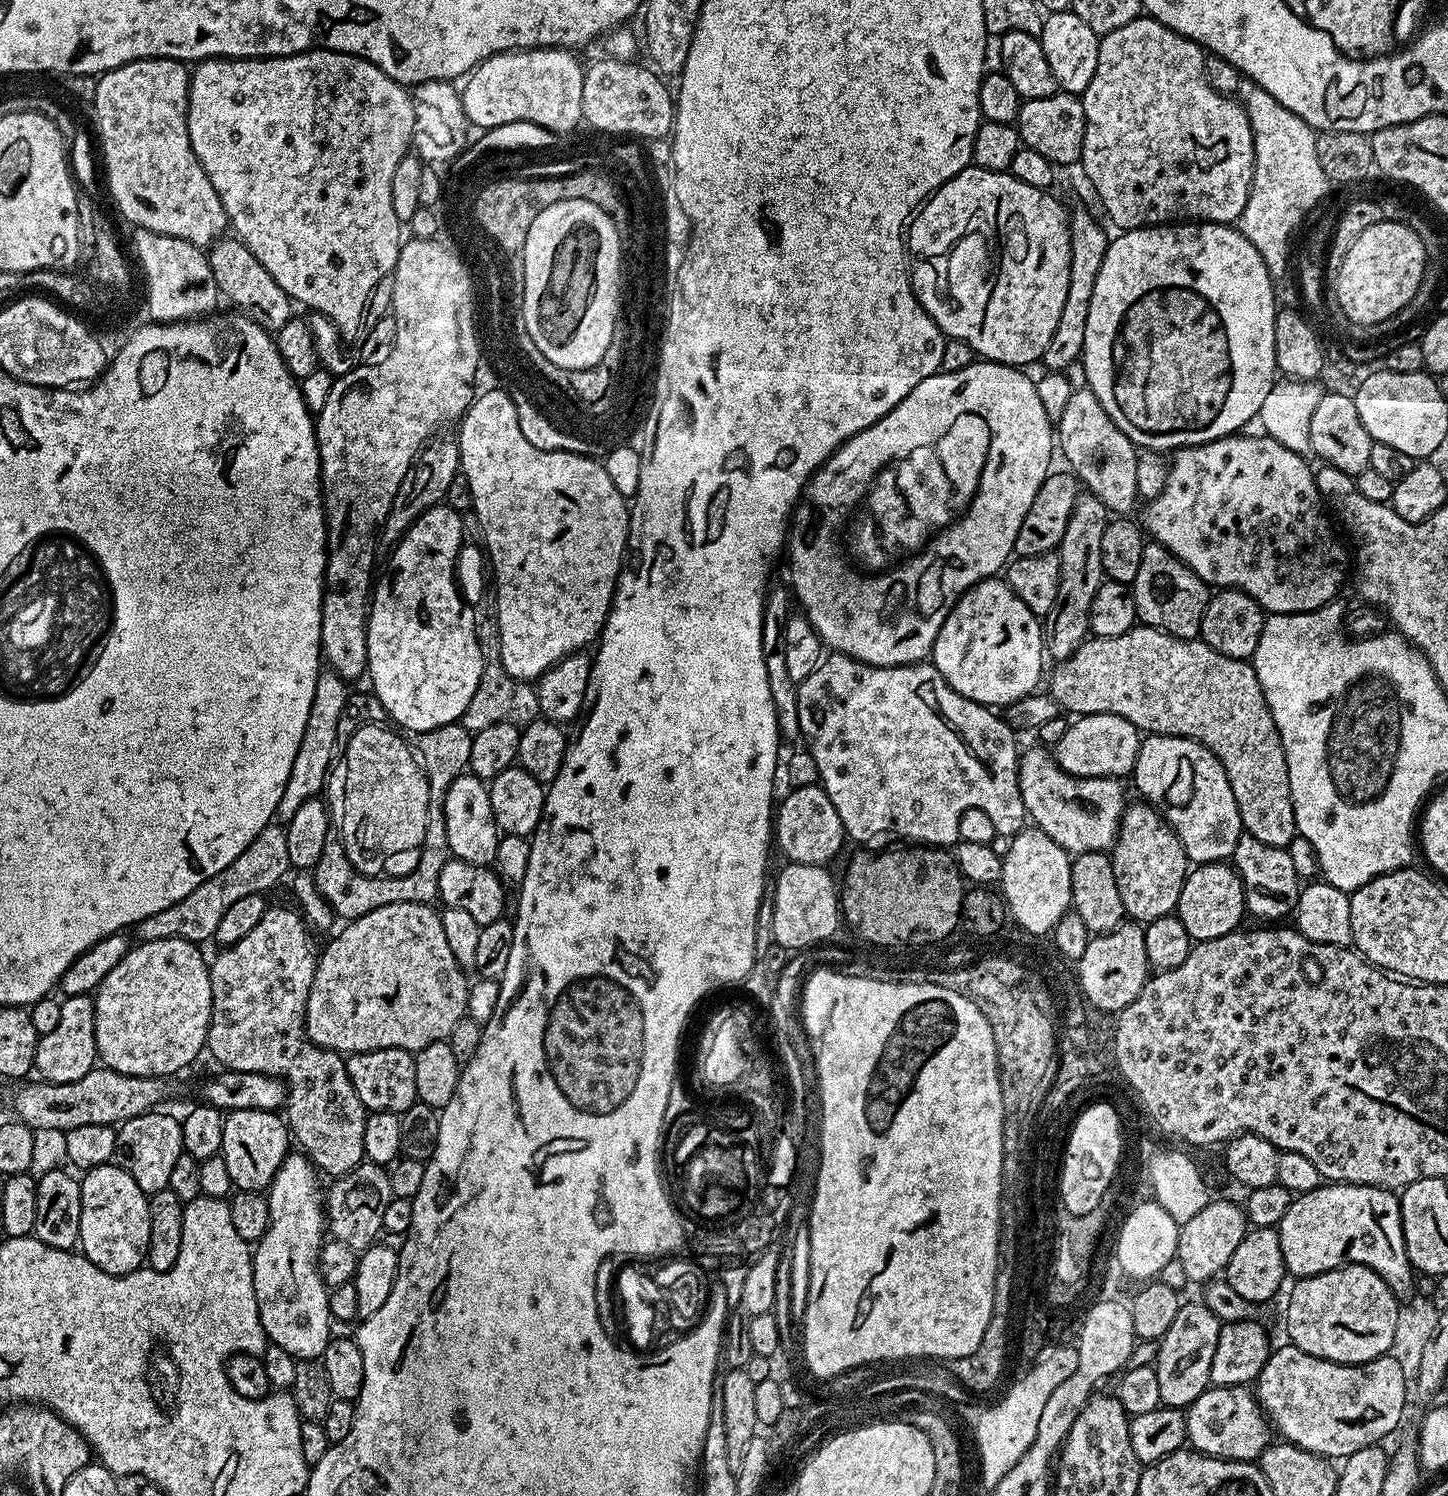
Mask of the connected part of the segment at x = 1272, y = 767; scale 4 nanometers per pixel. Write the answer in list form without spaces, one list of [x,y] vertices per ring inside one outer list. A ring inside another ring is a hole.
[[[1133,626],[1126,634],[1118,634],[1114,638],[1102,638],[1101,636],[1092,636],[1085,639],[1083,644],[1070,654],[1070,658],[1059,661],[1055,665],[1056,669],[1052,672],[1052,677],[1048,680],[1047,695],[1052,697],[1052,701],[1065,713],[1076,712],[1077,717],[1089,716],[1090,714],[1114,714],[1126,718],[1129,722],[1140,729],[1141,733],[1151,734],[1153,736],[1181,736],[1191,740],[1199,740],[1202,746],[1206,746],[1216,755],[1218,762],[1226,770],[1226,778],[1234,790],[1234,802],[1238,802],[1238,814],[1240,815],[1240,827],[1245,833],[1258,842],[1266,842],[1266,846],[1278,846],[1287,848],[1288,843],[1297,836],[1296,819],[1294,818],[1294,802],[1290,794],[1290,774],[1286,766],[1286,758],[1282,750],[1282,738],[1274,726],[1274,718],[1270,714],[1270,708],[1266,706],[1266,698],[1262,694],[1262,686],[1258,682],[1258,674],[1254,674],[1251,663],[1248,660],[1235,660],[1218,650],[1214,650],[1210,645],[1205,644],[1203,640],[1197,638],[1194,640],[1183,640],[1177,636],[1171,636],[1169,632],[1158,628],[1149,628],[1147,626]]]

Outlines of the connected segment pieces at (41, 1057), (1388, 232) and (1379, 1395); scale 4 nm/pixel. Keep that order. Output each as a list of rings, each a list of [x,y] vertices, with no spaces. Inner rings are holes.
[[[91,995],[64,996],[59,1003],[61,1018],[58,1026],[51,1032],[41,1035],[36,1042],[34,1068],[39,1079],[49,1084],[78,1082],[78,1078],[82,1078],[82,1074],[86,1074],[98,1064],[96,1039],[94,1038],[95,999]]]
[[[1385,218],[1367,227],[1350,246],[1339,267],[1337,296],[1342,313],[1351,324],[1367,326],[1398,314],[1416,300],[1428,263],[1424,239],[1408,224]]]
[[[1291,1342],[1285,1345],[1285,1348],[1277,1347],[1268,1357],[1266,1366],[1262,1366],[1254,1381],[1254,1391],[1271,1427],[1279,1435],[1281,1432],[1287,1443],[1297,1444],[1302,1450],[1325,1458],[1343,1458],[1354,1454],[1354,1450],[1384,1442],[1399,1426],[1404,1416],[1404,1403],[1408,1400],[1408,1380],[1404,1377],[1403,1366],[1392,1354],[1382,1355],[1365,1364],[1335,1364],[1333,1360],[1306,1354]]]

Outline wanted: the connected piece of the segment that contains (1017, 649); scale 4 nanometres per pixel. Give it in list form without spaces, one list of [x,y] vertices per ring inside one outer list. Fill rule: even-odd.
[[[1003,579],[980,580],[969,588],[960,601],[950,610],[946,622],[938,630],[938,638],[930,653],[931,663],[944,676],[945,682],[958,694],[985,706],[1007,706],[1018,698],[1037,691],[1040,671],[1046,661],[1046,632],[1041,621],[1014,594],[1014,590]]]

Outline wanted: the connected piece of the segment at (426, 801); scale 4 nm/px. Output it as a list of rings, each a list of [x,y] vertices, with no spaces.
[[[366,722],[345,741],[344,747],[344,800],[340,822],[340,841],[344,846],[348,861],[357,875],[377,877],[382,874],[383,861],[401,850],[420,848],[423,845],[428,810],[432,803],[429,782],[424,767],[415,751],[410,750],[401,733],[396,734],[391,727],[384,728],[377,722]]]

